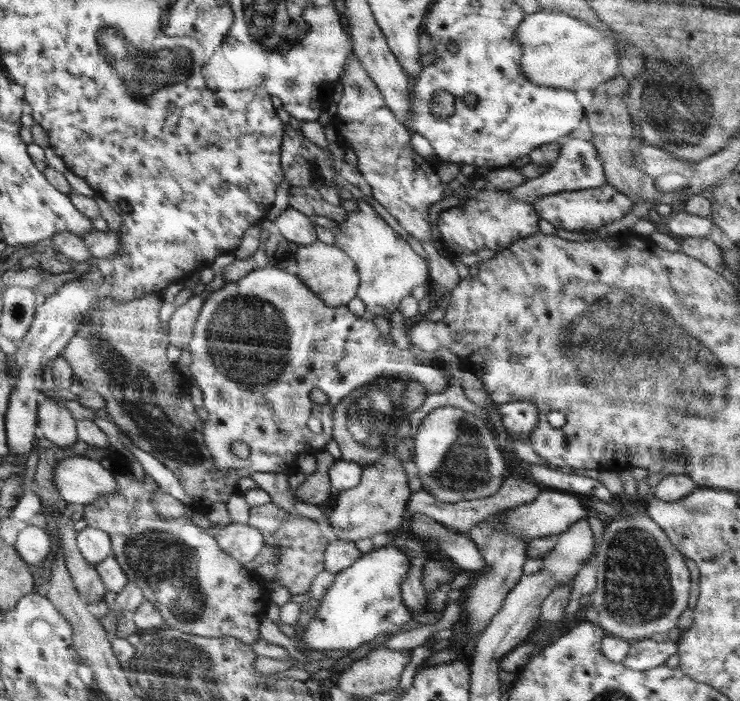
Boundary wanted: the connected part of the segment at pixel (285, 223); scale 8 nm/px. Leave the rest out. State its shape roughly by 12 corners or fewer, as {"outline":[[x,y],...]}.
{"outline":[[294,208],[273,230],[297,245],[317,241],[312,218]]}

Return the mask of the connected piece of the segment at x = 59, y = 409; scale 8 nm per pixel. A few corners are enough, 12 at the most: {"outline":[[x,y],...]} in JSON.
{"outline":[[41,398],[39,435],[61,447],[76,444],[74,415]]}

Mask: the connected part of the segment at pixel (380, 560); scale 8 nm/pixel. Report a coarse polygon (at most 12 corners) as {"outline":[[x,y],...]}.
{"outline":[[396,546],[336,574],[303,650],[354,650],[413,617]]}

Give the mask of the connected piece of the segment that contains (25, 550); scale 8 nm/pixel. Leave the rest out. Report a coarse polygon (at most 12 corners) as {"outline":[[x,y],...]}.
{"outline":[[28,525],[14,547],[39,566],[50,553],[50,533]]}

